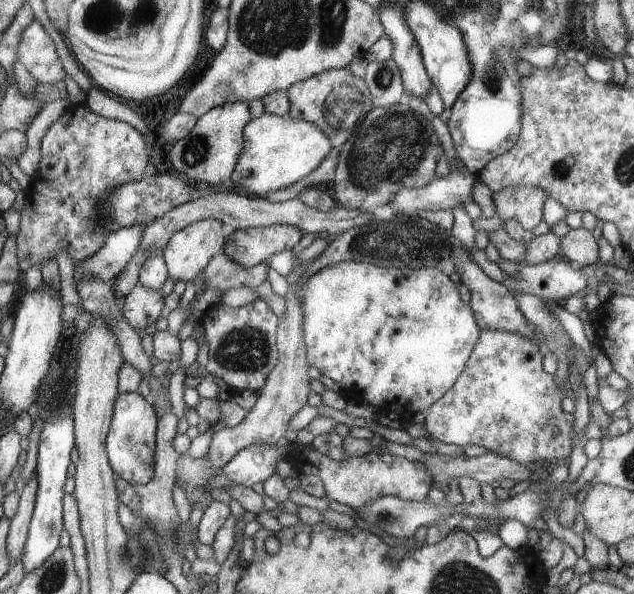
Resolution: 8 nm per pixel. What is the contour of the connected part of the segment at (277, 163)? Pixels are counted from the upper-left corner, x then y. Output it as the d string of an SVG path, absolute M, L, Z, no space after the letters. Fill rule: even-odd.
M265 113L256 119L251 119L249 126L244 129L244 151L240 153L239 162L227 186L248 189L250 193L254 193L254 196L266 198L270 191L279 191L308 177L326 161L326 157L330 157L332 153L338 155L341 147L342 145L332 145L332 139L328 135L324 135L324 131L320 131L320 127L316 127L310 121Z

